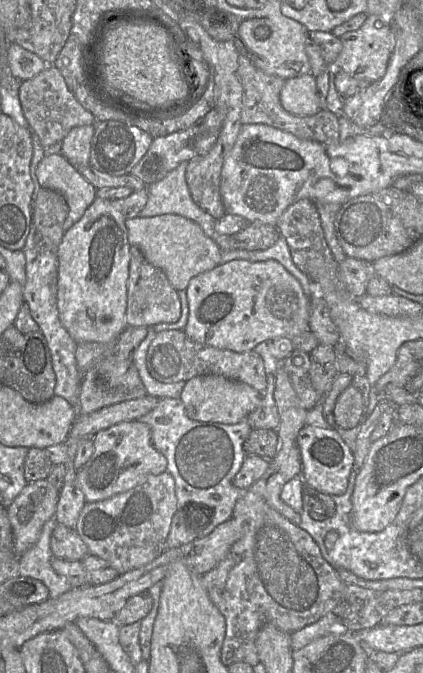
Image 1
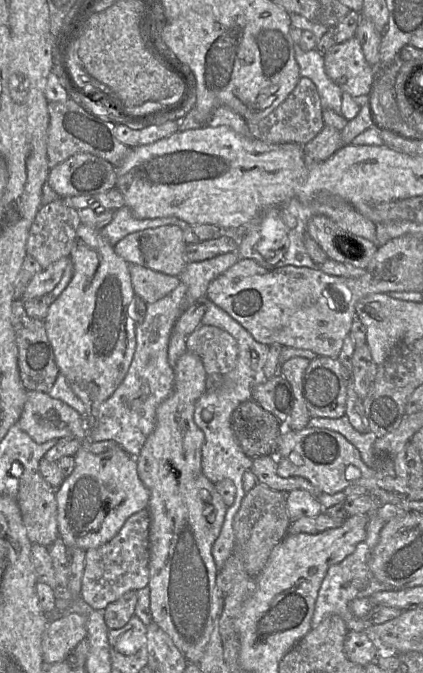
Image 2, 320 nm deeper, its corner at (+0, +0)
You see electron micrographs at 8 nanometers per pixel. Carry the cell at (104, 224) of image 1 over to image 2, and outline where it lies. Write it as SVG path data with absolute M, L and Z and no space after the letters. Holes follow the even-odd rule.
M81 223L69 257L74 268L73 276L62 293L49 305L44 324L60 373L86 407L83 418L90 430L96 421L99 406L123 381L135 352L136 323L129 313L135 292L129 264L115 252L100 230Z

